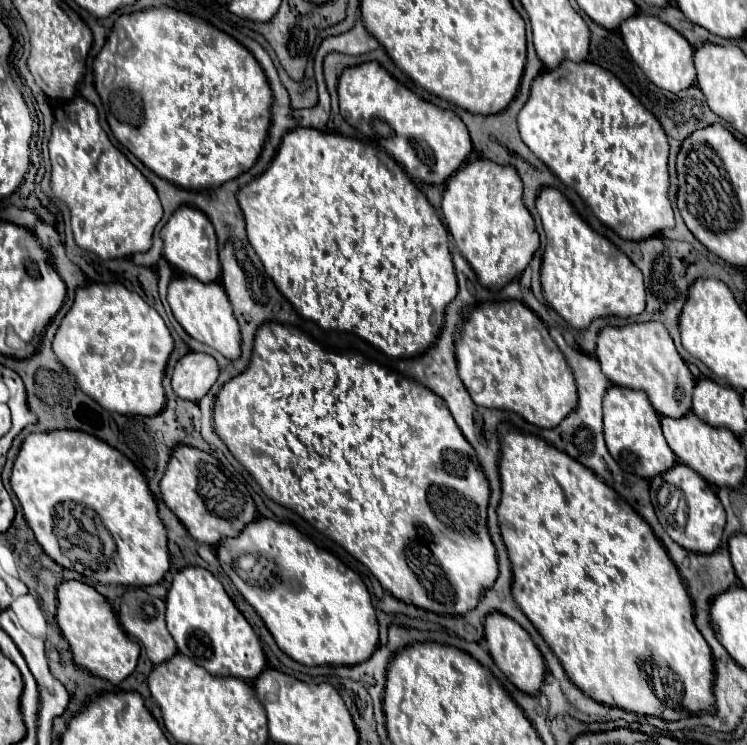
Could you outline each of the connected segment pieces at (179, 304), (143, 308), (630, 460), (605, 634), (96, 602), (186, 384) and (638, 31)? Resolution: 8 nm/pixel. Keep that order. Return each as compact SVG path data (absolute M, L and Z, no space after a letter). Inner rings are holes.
M190 275L176 277L168 285L168 303L176 321L186 329L190 337L220 351L228 359L240 357L240 329L234 321L230 301L220 283L202 283Z
M90 283L76 289L74 305L52 341L54 355L74 373L78 387L104 409L120 415L158 415L162 411L166 401L162 377L172 349L174 341L164 319L122 283Z
M610 385L604 395L604 437L610 455L626 471L644 479L652 479L670 469L676 463L672 449L668 447L662 429L660 415L650 405L646 393Z
M502 423L498 429L498 435L502 437L502 453L500 453L500 483L502 483L502 497L498 505L498 521L502 529L502 539L506 545L506 551L510 553L510 563L512 563L512 597L516 605L524 611L524 615L534 623L534 627L540 631L544 641L554 649L554 655L562 661L562 667L570 681L578 685L588 697L594 697L594 701L612 705L612 707L622 707L626 711L638 713L638 715L652 715L660 717L666 721L678 721L686 719L694 713L700 711L712 711L714 709L714 663L712 663L712 651L702 637L702 633L694 625L694 609L692 601L686 593L686 587L678 575L676 565L668 557L666 549L662 543L656 539L654 531L650 525L614 491L610 489L604 481L600 481L588 467L582 463L574 461L570 455L554 449L550 443L546 443L540 437L522 433L514 429L512 425Z
M64 581L58 587L58 627L66 641L70 643L70 651L74 663L88 669L92 675L102 677L114 685L122 683L138 663L140 645L122 631L112 607L108 601L90 585L82 581Z
M186 353L174 367L172 389L178 397L200 401L218 379L218 363L206 353Z
M640 13L640 15L632 15L626 21L622 21L620 33L622 33L622 39L624 39L624 43L628 47L628 53L632 55L634 63L640 65L644 75L654 85L658 85L660 89L672 91L672 93L678 93L678 91L688 89L688 87L694 85L694 81L696 81L696 69L692 65L694 49L668 23L664 23L662 19L658 19L654 15Z

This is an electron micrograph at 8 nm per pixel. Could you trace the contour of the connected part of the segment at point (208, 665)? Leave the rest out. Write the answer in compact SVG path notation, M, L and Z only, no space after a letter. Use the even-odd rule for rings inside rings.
M184 567L176 573L166 595L166 623L178 651L210 675L256 679L266 667L262 645L250 623L236 609L222 583L202 567Z

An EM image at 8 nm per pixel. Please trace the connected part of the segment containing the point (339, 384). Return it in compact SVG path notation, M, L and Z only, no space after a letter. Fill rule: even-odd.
M270 321L270 323L260 325L256 331L252 359L246 371L230 379L220 389L214 403L214 433L218 433L218 437L230 449L230 453L256 479L256 483L262 487L266 497L270 497L278 505L284 505L296 511L320 533L334 539L354 559L364 563L372 571L372 575L380 581L380 585L386 591L390 591L396 599L422 607L426 611L440 613L440 615L464 615L466 611L472 611L478 605L482 591L492 587L492 583L496 581L498 577L496 551L490 541L490 533L486 529L486 509L488 509L488 497L490 497L488 481L480 469L480 463L476 459L472 445L466 441L456 421L452 419L450 409L446 409L446 403L442 399L438 405L438 395L426 389L424 385L404 375L392 373L380 365L368 363L360 355L344 357L344 355L330 353L312 337L302 333L298 327ZM422 581L432 581L432 597L428 589L422 585Z

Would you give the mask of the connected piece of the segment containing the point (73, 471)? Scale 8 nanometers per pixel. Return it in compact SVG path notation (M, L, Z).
M48 431L28 435L14 461L10 485L36 541L58 565L74 569L80 575L90 577L94 583L132 587L156 585L168 571L170 557L166 547L166 529L158 517L158 507L144 475L126 455L94 435L84 431Z

